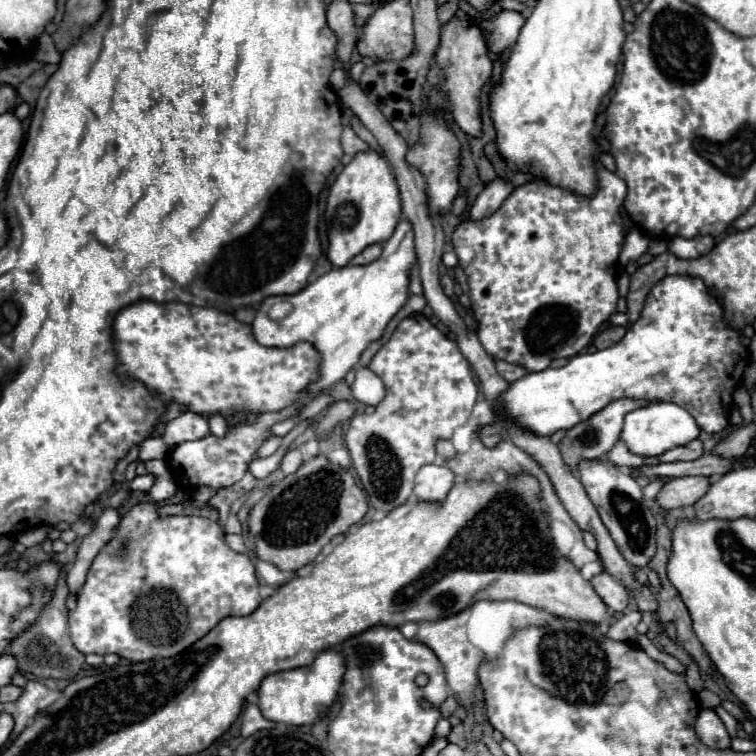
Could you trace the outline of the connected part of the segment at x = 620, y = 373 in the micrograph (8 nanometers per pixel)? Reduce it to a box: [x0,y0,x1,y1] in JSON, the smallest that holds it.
[479,276,747,448]

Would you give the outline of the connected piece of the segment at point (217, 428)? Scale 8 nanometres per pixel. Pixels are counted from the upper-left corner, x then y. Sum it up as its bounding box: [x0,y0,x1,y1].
[209,412,227,436]

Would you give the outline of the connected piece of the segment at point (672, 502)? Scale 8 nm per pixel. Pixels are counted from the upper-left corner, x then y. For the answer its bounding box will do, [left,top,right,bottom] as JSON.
[657,476,709,510]

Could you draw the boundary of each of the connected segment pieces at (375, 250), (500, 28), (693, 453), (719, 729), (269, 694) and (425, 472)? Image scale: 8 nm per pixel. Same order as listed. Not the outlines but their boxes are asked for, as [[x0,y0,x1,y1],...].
[[351,244,383,266],[481,10,525,54],[659,440,703,462],[695,710,729,750],[259,650,345,726],[415,464,455,502]]

